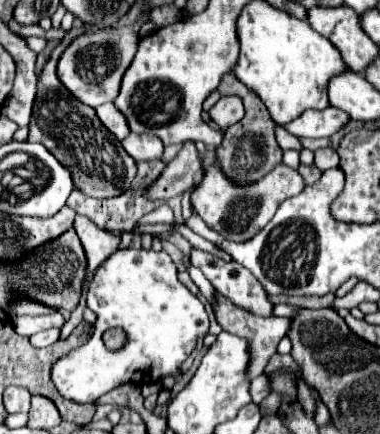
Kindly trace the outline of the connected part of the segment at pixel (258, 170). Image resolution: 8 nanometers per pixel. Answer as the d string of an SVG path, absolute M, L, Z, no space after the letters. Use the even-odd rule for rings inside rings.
M225 74L221 78L219 90L229 90L229 94L239 96L245 104L245 118L239 124L227 128L223 144L217 148L221 168L237 184L255 182L255 180L263 178L269 170L273 170L273 166L277 166L281 162L281 148L275 140L275 124L271 122L271 116L269 116L265 104L253 92L249 92L245 86L241 86L241 82L237 82L237 78L233 78L231 74Z

